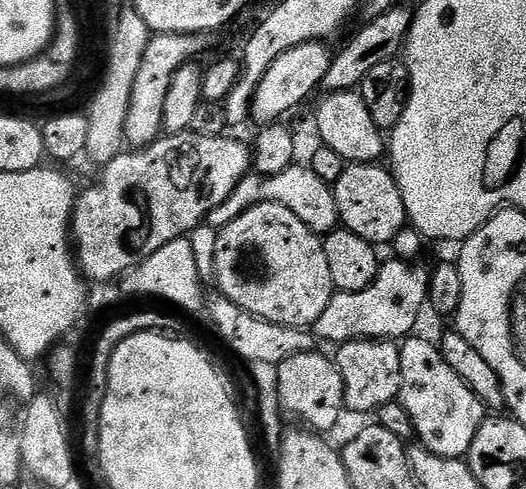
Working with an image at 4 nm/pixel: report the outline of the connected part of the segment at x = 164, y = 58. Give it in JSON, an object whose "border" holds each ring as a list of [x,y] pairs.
{"border":[[[211,31],[199,34],[159,34],[151,38],[133,82],[133,95],[130,96],[124,134],[124,139],[130,147],[149,146],[162,135],[165,97],[172,77],[180,67],[195,59],[193,57],[213,51],[219,37],[221,36],[218,31]]]}

